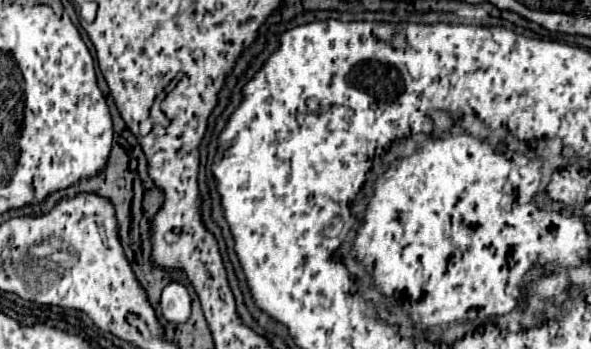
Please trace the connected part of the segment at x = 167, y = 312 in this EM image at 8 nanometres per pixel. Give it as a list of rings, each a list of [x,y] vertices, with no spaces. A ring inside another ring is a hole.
[[[170,279],[168,285],[162,291],[162,315],[170,323],[184,323],[190,317],[190,295],[188,289],[178,283],[176,279]]]

